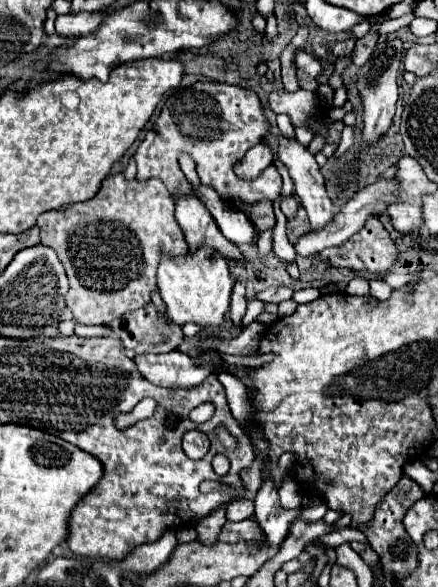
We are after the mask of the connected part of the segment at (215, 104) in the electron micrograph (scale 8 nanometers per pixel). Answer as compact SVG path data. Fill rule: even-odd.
M200 81L184 91L180 89L172 93L166 101L156 125L146 133L146 139L134 153L134 161L138 165L136 179L148 181L156 177L162 179L172 195L174 191L190 195L196 187L186 179L178 161L178 157L186 153L196 163L200 183L214 189L230 207L242 209L252 207L262 199L274 201L282 187L248 187L246 181L234 175L234 165L246 155L248 149L262 143L268 131L270 123L264 117L264 107L256 93L238 85Z

